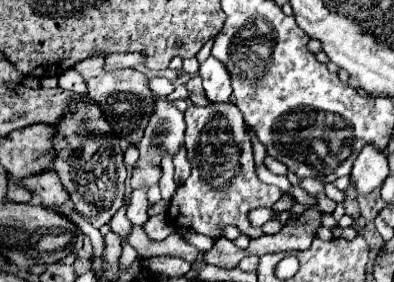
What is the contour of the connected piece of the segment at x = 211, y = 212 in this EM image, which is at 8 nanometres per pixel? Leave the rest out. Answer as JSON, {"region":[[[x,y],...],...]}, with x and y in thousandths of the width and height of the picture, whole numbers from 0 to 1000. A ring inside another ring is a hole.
{"region":[[[533,362],[528,376],[482,369],[472,383],[472,539],[487,582],[482,631],[447,674],[426,738],[426,780],[442,801],[482,809],[503,830],[523,830],[538,851],[563,837],[563,801],[599,801],[635,844],[665,837],[660,809],[640,809],[629,752],[645,738],[690,738],[716,674],[655,638],[640,582],[640,504],[614,426],[609,390],[579,369]]]}

